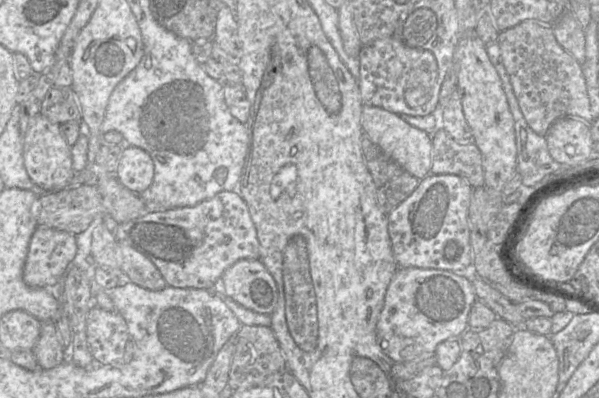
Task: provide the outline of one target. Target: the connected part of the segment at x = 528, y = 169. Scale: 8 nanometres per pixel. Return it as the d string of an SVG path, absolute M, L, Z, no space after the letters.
M497 41L487 44L486 51L491 63L495 67L500 77L502 87L505 92L507 102L509 105L509 110L513 116L514 130L515 130L515 143L516 143L516 150L517 150L517 156L516 156L517 172L519 172L522 177L522 184L527 187L535 186L544 177L550 174L554 174L555 171L566 171L567 169L573 168L572 166L569 166L567 164L560 164L554 161L548 152L545 136L538 135L527 124L520 110L518 101L515 97L509 75L506 72L506 69L503 65L500 48Z

